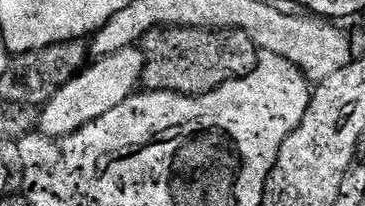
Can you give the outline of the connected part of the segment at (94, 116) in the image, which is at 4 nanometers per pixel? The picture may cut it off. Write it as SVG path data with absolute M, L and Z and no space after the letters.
M130 46L121 52L104 54L88 65L57 96L53 96L39 110L38 133L47 134L51 138L64 138L93 120L101 120L105 112L117 108L125 99L140 89L143 80L143 69L147 58L142 49Z

